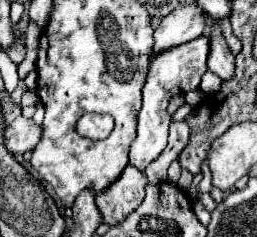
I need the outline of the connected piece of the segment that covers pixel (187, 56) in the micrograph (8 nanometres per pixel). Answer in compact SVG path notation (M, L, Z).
M203 35L183 45L177 45L175 49L165 49L163 53L151 57L147 83L142 89L142 107L139 111L137 137L129 153L129 163L135 165L137 169L145 171L145 167L159 155L159 151L165 149L167 129L171 121L171 115L167 113L167 103L175 93L187 93L187 91L197 89L203 73L207 71L207 53L209 53L209 39Z

